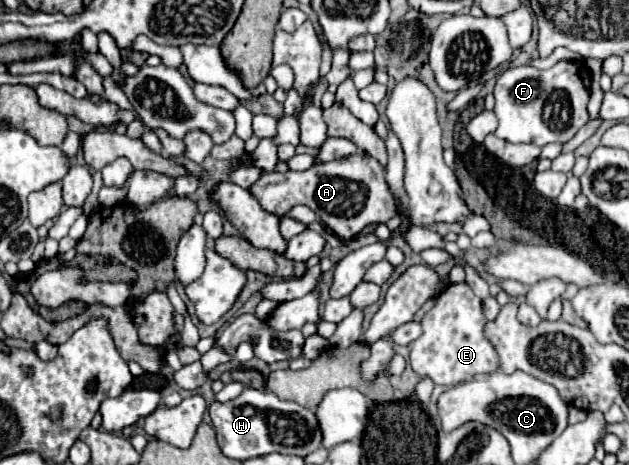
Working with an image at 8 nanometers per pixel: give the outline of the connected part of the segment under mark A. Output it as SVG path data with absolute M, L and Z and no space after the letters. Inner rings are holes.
M360 152L328 164L314 164L304 172L288 170L264 174L258 178L258 182L254 182L254 186L250 186L250 192L266 212L272 212L276 216L284 216L292 206L304 204L338 238L352 240L368 224L384 224L392 216L396 216L394 196L390 194L390 186L386 186L384 174L386 172L378 160Z

